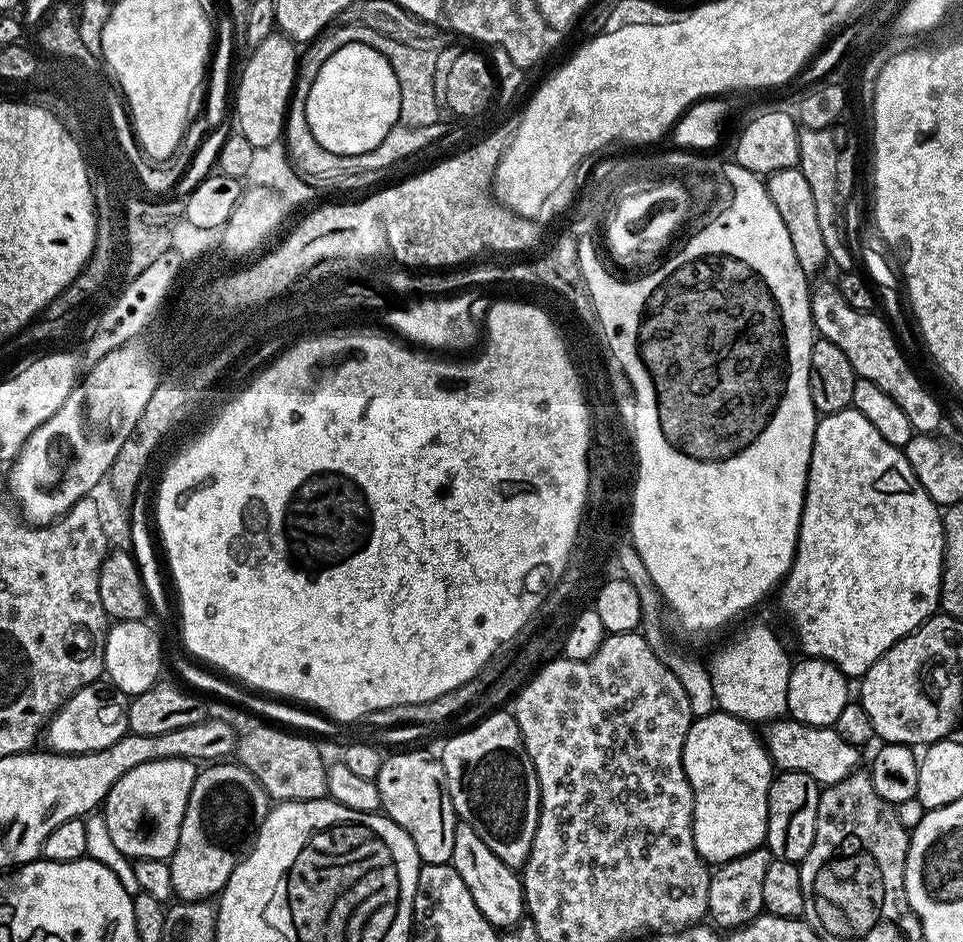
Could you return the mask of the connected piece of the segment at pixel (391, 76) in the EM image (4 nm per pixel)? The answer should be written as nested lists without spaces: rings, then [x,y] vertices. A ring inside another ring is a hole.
[[[347,44],[326,58],[322,70],[314,79],[309,97],[306,98],[306,122],[314,138],[318,138],[318,146],[326,151],[339,156],[366,154],[373,152],[378,142],[382,142],[382,138],[386,138],[386,134],[400,124],[399,106],[398,79],[390,62],[386,62],[384,55],[373,45]]]

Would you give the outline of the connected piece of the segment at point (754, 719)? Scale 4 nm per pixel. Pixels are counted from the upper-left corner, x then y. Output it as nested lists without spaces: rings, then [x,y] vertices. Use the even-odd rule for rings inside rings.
[[[762,624],[748,627],[708,662],[717,709],[751,724],[771,723],[785,717],[792,665],[792,658],[768,627]]]

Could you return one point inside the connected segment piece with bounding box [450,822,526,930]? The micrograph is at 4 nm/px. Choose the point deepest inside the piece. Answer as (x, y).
(497, 889)

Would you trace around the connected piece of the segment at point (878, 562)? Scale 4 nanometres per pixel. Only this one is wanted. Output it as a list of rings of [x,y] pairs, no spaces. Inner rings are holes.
[[[844,408],[841,412],[830,412],[821,415],[816,421],[816,433],[814,434],[814,446],[808,463],[808,481],[804,491],[804,505],[802,506],[802,518],[798,526],[798,542],[796,553],[792,559],[792,569],[789,570],[786,579],[778,589],[780,596],[780,608],[788,612],[788,620],[800,639],[800,648],[803,655],[817,660],[829,660],[838,670],[842,670],[849,678],[863,678],[866,670],[890,646],[894,646],[901,638],[908,636],[919,624],[923,624],[929,616],[937,611],[940,602],[940,579],[944,569],[944,522],[941,509],[932,501],[930,494],[922,490],[910,462],[904,456],[903,451],[878,434],[874,426],[862,414],[858,414],[856,408]]]

